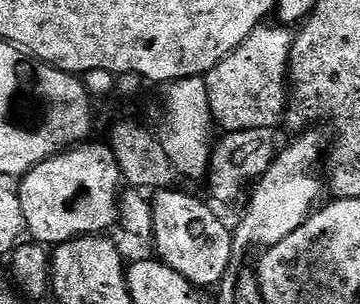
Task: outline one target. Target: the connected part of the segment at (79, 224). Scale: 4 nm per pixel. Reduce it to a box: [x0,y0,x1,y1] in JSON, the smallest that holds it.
[19,143,122,246]

